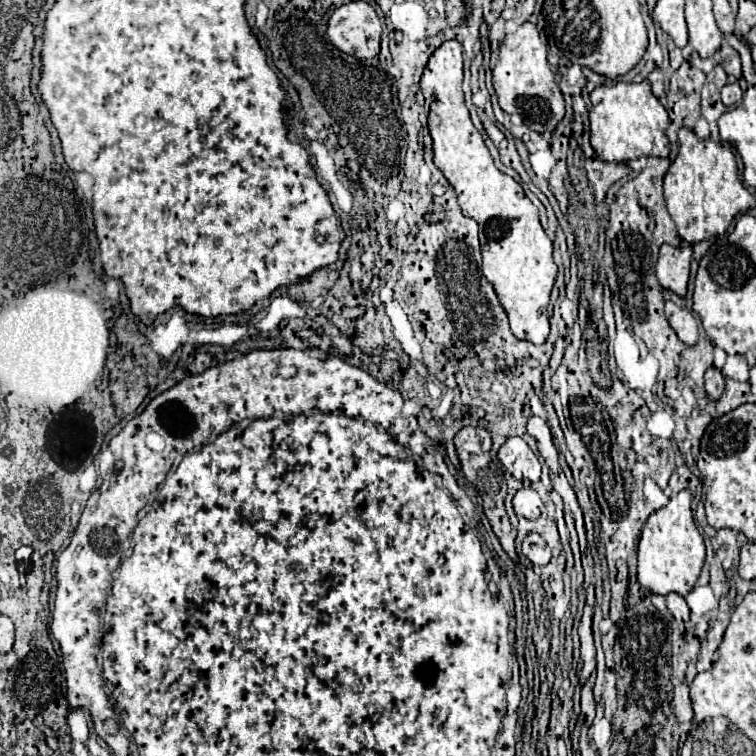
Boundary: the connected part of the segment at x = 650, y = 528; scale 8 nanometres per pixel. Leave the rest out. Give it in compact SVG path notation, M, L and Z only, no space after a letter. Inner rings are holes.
M682 490L676 496L672 496L664 508L650 514L638 542L638 582L652 594L668 594L666 604L676 620L688 620L690 616L688 604L682 596L686 596L694 588L706 556L704 538L694 524L690 502L690 490Z

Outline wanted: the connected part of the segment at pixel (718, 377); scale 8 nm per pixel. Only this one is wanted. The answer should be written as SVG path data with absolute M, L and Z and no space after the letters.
M708 368L704 378L706 378L704 390L706 390L708 398L718 400L722 396L722 392L724 392L724 376L722 376L722 372L716 370L716 368Z

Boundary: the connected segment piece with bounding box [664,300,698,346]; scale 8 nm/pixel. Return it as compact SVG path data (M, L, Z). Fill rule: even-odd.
M666 302L666 318L670 322L670 326L674 328L676 336L686 344L686 346L694 346L698 342L698 326L694 320L694 314L688 312L686 308L676 306L674 302Z

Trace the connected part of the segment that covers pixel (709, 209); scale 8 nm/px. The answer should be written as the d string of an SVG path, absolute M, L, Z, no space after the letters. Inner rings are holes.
M682 128L678 140L678 156L664 176L666 210L672 216L680 238L696 244L724 234L736 214L754 208L754 196L742 186L736 156L730 148L712 140L700 140L690 128Z

